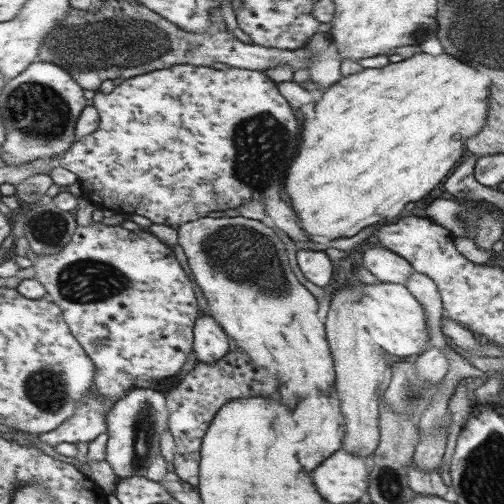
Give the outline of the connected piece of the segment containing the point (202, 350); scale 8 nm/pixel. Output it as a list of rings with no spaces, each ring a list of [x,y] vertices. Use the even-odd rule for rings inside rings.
[[[212,315],[200,318],[196,327],[198,361],[218,362],[230,353],[230,334]]]

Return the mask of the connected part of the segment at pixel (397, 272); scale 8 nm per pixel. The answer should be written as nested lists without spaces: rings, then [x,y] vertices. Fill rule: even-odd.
[[[384,247],[367,249],[362,254],[361,262],[382,282],[404,285],[406,279],[416,271],[408,260]]]

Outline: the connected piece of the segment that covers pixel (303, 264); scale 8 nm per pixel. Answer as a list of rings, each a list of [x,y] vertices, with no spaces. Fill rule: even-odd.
[[[302,249],[297,260],[303,274],[314,284],[326,287],[334,278],[334,261],[326,251]]]

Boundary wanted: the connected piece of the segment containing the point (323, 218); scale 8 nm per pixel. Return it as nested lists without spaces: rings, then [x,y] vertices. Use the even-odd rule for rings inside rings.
[[[416,54],[416,56],[412,55],[412,58],[408,58],[404,62],[391,63],[384,68],[363,68],[362,72],[344,77],[340,82],[329,87],[328,90],[321,91],[319,95],[322,102],[316,102],[318,104],[315,108],[316,118],[308,118],[306,124],[304,124],[304,150],[300,150],[296,162],[292,162],[292,170],[288,170],[288,186],[286,186],[286,194],[294,202],[292,206],[296,208],[298,216],[304,222],[304,230],[308,234],[312,234],[310,238],[323,236],[328,237],[331,241],[338,238],[352,238],[362,228],[366,228],[370,224],[377,224],[389,218],[394,218],[407,207],[408,202],[421,200],[422,196],[426,196],[432,188],[436,188],[436,184],[442,182],[442,178],[446,174],[450,174],[452,168],[460,162],[462,152],[464,152],[462,140],[466,140],[468,136],[477,136],[487,126],[488,94],[490,94],[488,88],[476,82],[476,70],[462,64],[460,60],[456,60],[448,54],[440,54],[440,56]]]

